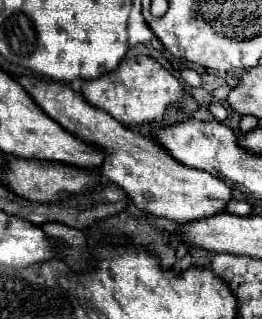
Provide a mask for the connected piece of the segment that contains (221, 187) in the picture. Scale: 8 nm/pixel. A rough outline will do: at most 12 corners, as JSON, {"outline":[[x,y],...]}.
{"outline":[[19,76],[49,118],[105,154],[141,212],[183,224],[231,188],[177,162],[67,84]]}

